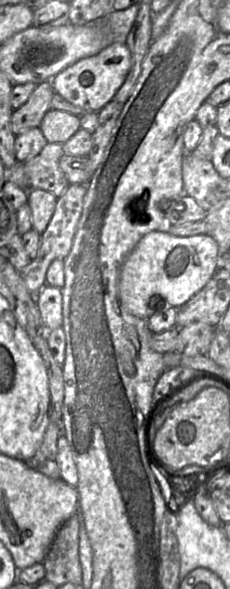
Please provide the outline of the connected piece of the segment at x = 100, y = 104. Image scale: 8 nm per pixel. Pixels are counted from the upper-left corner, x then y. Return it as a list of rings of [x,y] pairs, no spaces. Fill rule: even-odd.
[[[114,42],[97,55],[90,56],[70,65],[52,80],[55,93],[71,104],[86,111],[98,113],[113,100],[125,82],[132,67],[131,52],[125,42]]]

